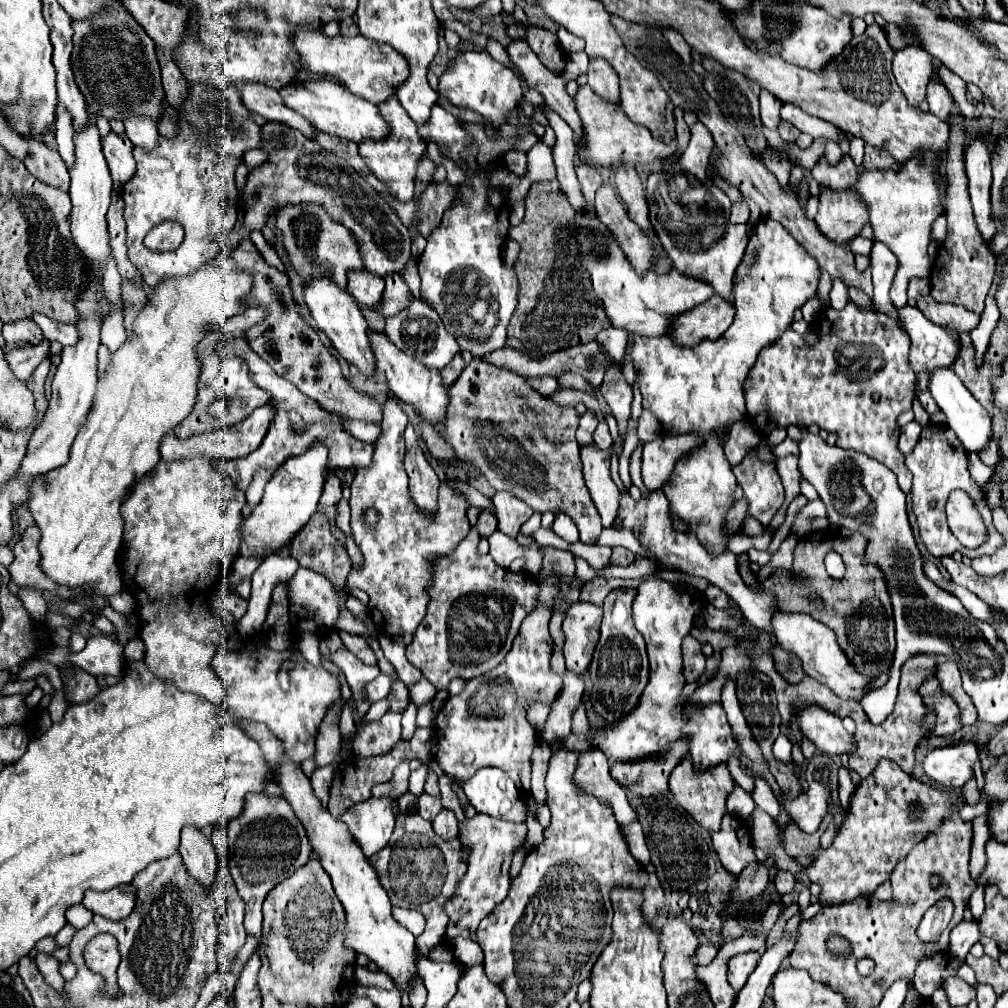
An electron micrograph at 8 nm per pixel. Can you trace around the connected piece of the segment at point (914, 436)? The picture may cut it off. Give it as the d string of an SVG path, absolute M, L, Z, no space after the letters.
M908 424L908 426L904 426L904 430L902 430L902 434L900 434L900 450L904 452L904 454L910 454L912 452L912 448L908 448L908 446L914 446L916 442L918 442L918 436L920 436L920 426L918 424Z

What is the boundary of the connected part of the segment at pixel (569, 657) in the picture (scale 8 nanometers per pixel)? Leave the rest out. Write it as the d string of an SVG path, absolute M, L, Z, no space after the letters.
M576 602L566 610L562 622L564 632L562 652L566 658L568 672L582 674L588 668L600 636L600 620L602 608L588 602Z

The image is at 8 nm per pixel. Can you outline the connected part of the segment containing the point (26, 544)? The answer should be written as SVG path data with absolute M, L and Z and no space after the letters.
M28 526L24 534L20 536L18 542L12 542L12 552L14 560L8 566L8 572L12 580L18 586L30 586L38 590L52 592L64 600L74 600L82 596L80 590L68 590L68 588L58 588L42 570L40 570L40 554L36 544L40 542L40 528L38 526Z

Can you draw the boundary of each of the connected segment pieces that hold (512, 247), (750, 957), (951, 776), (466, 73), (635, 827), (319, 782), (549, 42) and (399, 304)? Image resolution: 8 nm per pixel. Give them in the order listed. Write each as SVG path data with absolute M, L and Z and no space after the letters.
M508 238L504 242L504 250L502 250L502 260L508 268L514 268L516 260L518 260L518 254L520 254L520 244L516 244L512 238Z
M750 950L744 954L736 954L728 960L728 982L732 984L732 988L742 988L748 980L748 976L752 974L752 968L756 968L760 960L760 952Z
M962 740L948 746L938 746L924 758L924 772L944 788L962 788L974 776L974 764L978 760L978 746L970 740Z
M486 50L462 52L456 58L454 66L440 76L438 84L440 96L448 98L458 108L470 108L480 112L486 120L494 124L494 128L498 128L504 122L504 118L516 108L522 92L524 90L518 76L508 66L496 62Z
M638 822L632 824L632 828L624 828L624 826L622 826L622 832L624 832L624 838L628 840L628 848L630 848L632 856L636 856L636 860L638 860L642 866L648 866L648 864L650 864L650 850L648 850L648 846L646 846L642 826L640 826Z
M328 764L328 766L324 766L324 768L318 768L318 770L312 774L314 792L320 796L320 801L324 806L328 804L329 790L333 779L334 764Z
M530 26L526 30L526 42L530 44L530 48L538 54L538 58L542 60L542 64L550 70L550 72L564 72L566 62L568 62L568 54L564 52L564 48L558 42L558 36L550 30L544 30L540 26Z
M396 272L388 274L384 282L386 288L376 306L376 312L380 312L382 316L394 316L394 312L400 312L402 308L408 306L408 284Z

